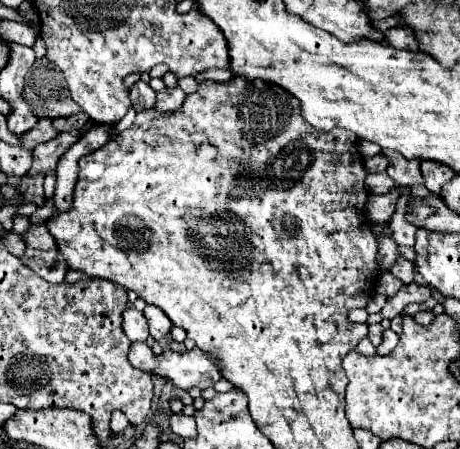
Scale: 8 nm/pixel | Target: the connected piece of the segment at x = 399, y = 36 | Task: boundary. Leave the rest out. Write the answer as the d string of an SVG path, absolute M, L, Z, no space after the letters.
M396 26L396 28L386 30L386 32L384 32L384 40L386 40L390 46L402 48L402 50L410 50L410 52L418 52L416 38L414 38L414 34L412 34L406 26Z

